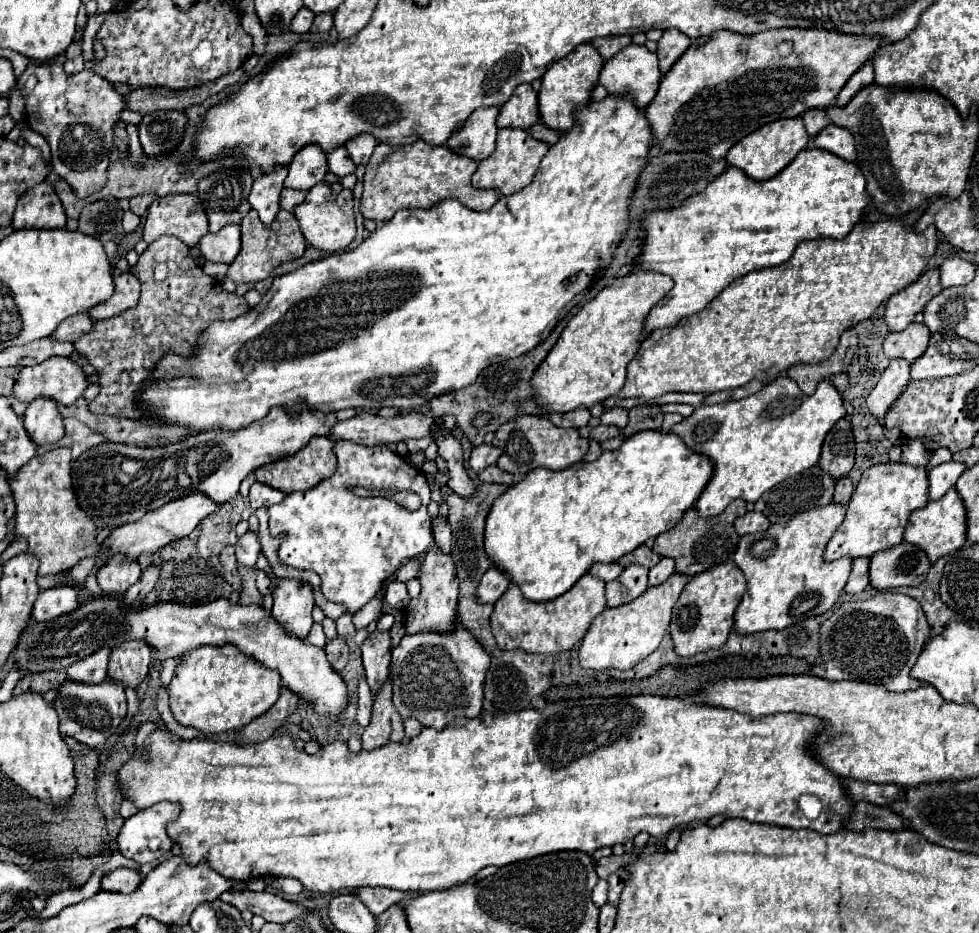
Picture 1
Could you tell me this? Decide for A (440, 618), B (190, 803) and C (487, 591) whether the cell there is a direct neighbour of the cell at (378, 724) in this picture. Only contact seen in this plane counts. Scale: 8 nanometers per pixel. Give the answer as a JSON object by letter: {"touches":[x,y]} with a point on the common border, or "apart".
{"A":"apart","B":{"touches":[381,745]},"C":"apart"}

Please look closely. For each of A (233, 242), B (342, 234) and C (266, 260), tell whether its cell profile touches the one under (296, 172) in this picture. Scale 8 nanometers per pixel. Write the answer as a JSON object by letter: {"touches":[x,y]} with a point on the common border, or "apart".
{"A":"apart","B":{"touches":[314,186]},"C":"apart"}

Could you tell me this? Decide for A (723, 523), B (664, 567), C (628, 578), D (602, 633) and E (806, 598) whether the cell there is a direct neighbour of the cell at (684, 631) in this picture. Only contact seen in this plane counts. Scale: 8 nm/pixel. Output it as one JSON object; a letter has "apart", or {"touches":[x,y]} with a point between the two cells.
{"A":{"touches":[710,568]},"B":"apart","C":"apart","D":{"touches":[675,603]},"E":{"touches":[743,593]}}

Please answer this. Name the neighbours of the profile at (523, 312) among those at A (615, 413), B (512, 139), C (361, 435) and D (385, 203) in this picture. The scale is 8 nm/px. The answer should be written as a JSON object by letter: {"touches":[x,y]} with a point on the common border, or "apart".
{"A":"apart","B":{"touches":[533,177]},"C":{"touches":[367,410]},"D":{"touches":[437,204]}}

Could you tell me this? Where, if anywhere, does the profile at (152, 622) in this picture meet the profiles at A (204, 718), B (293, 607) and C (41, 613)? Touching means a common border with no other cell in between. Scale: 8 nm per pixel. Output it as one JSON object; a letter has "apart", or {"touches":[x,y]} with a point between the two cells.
{"A":{"touches":[243,654]},"B":{"touches":[286,628]},"C":{"touches":[54,619]}}

